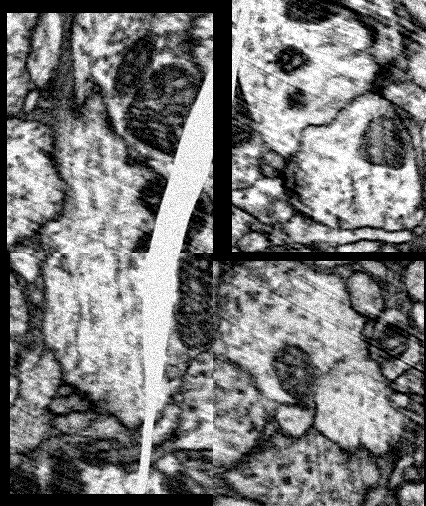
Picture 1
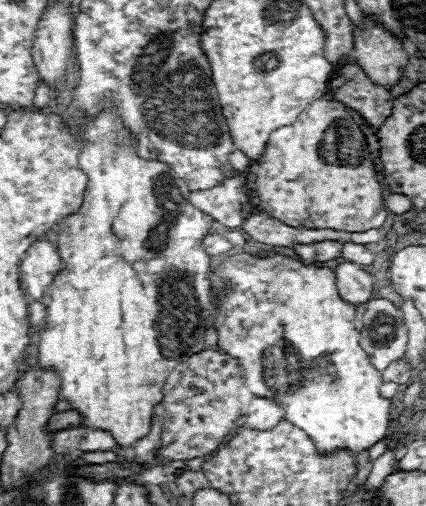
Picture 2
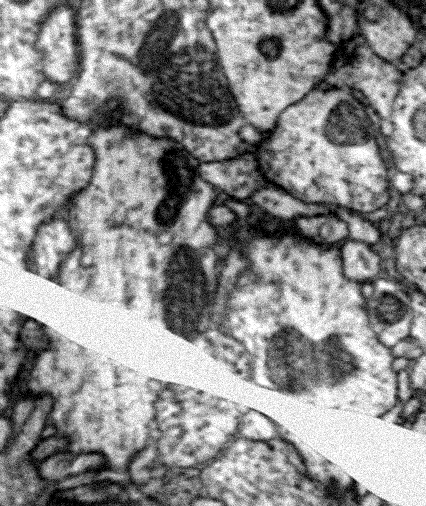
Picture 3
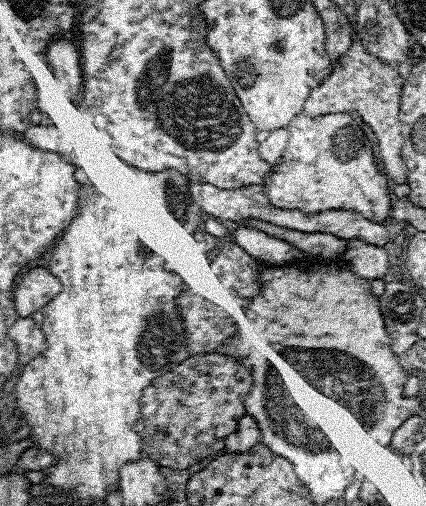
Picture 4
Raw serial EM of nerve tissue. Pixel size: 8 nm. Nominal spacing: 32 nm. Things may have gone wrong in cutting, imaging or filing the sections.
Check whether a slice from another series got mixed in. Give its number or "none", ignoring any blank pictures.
none

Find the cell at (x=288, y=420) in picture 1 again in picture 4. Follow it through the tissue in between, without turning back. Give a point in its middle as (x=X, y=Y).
(x=248, y=436)

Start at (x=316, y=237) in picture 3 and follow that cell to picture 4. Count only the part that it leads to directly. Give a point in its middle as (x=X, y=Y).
(x=324, y=248)

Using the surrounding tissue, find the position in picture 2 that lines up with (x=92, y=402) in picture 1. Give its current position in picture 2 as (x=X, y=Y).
(x=91, y=416)

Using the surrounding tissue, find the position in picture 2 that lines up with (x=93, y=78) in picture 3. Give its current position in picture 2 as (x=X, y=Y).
(x=87, y=94)

